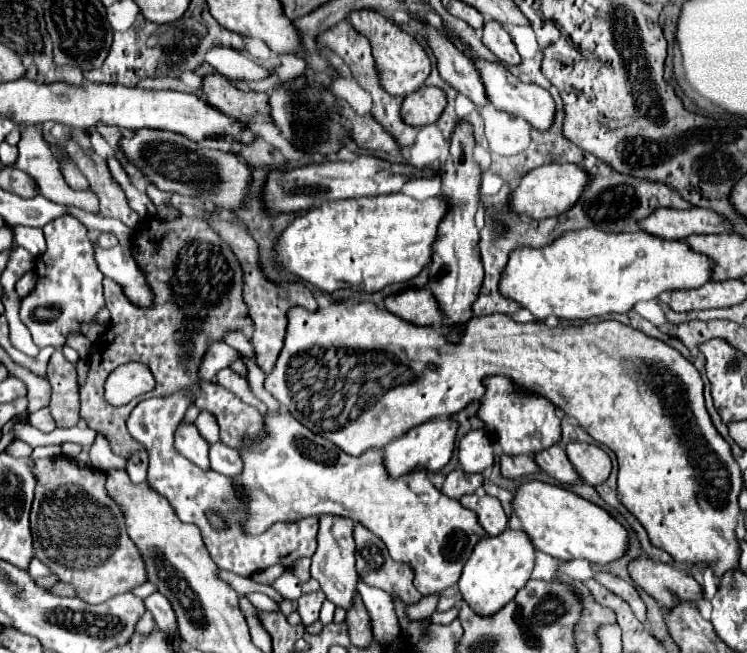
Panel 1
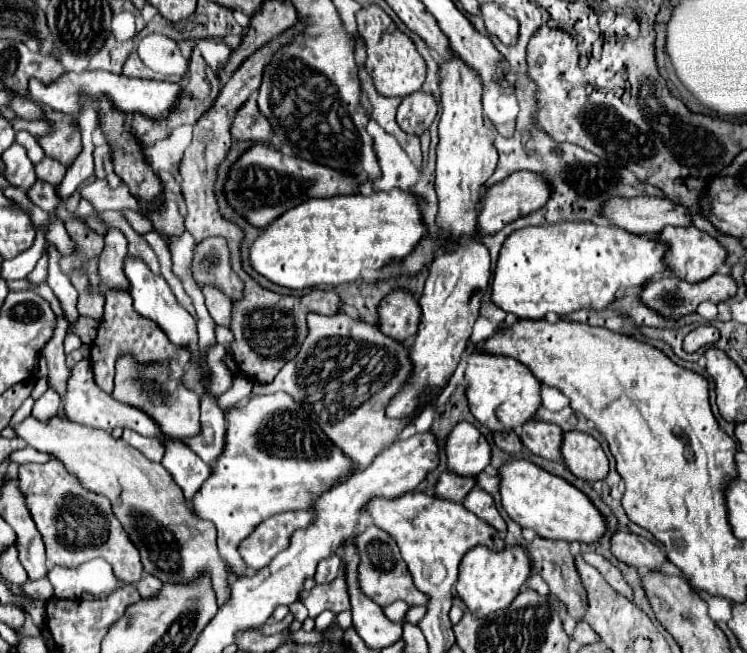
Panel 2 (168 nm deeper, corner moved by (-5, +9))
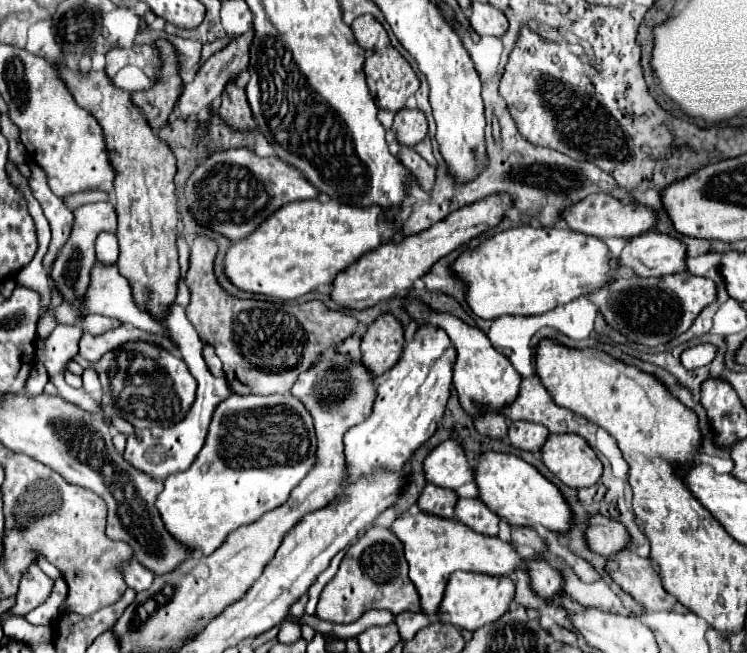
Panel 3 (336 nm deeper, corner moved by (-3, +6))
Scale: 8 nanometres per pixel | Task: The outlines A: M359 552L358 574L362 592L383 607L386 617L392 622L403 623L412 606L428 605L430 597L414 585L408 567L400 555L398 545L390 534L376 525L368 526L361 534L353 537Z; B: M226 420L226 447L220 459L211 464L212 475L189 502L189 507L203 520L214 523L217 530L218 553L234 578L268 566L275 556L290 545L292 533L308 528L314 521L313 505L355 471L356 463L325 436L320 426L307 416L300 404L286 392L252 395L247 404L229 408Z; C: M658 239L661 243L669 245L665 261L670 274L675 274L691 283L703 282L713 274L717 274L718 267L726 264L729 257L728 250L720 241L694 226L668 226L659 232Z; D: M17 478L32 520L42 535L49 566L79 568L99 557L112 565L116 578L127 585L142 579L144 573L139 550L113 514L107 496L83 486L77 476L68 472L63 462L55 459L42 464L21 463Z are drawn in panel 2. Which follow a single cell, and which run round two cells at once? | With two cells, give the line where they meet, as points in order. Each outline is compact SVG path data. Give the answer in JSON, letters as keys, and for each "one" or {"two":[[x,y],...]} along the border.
{"A":{"two":[[411,606],[407,602],[397,599],[383,607]]},"B":{"two":[[312,511],[302,509],[281,511],[270,515],[262,521],[236,547],[249,572]]},"C":"one","D":"one"}

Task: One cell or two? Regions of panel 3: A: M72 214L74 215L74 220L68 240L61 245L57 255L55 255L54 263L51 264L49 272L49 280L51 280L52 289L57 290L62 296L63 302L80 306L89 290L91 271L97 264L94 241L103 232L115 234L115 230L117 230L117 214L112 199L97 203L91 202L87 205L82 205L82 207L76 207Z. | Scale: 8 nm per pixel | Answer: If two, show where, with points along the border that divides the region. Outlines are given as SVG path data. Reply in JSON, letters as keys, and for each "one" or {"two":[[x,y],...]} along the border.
{"A":"one"}

